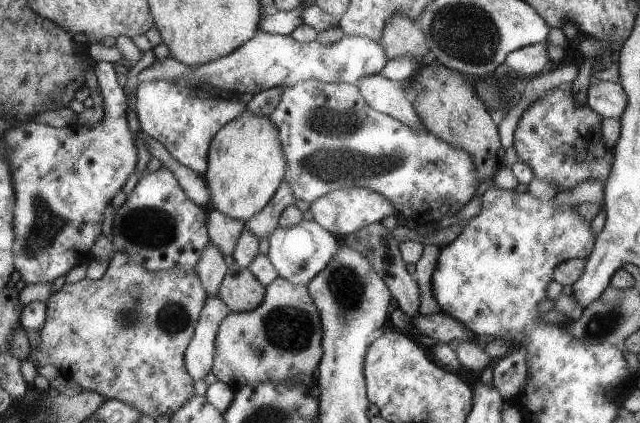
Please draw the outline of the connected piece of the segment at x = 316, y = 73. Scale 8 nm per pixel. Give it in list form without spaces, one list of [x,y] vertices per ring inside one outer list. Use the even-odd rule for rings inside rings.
[[[261,32],[223,58],[204,63],[193,69],[193,83],[197,88],[219,88],[234,94],[254,95],[277,86],[292,86],[305,80],[323,83],[353,84],[360,77],[377,73],[387,61],[382,45],[357,36],[343,36],[331,45],[295,41],[290,35]]]

